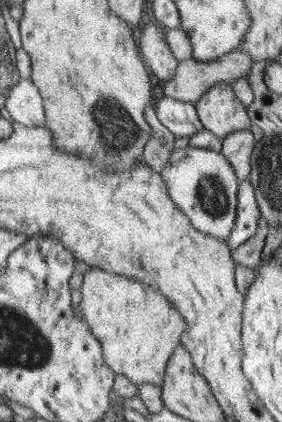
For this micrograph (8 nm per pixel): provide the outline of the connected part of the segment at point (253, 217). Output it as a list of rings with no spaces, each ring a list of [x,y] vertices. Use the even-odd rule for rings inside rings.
[[[248,179],[240,181],[237,196],[236,223],[234,223],[228,239],[225,240],[232,251],[242,246],[242,243],[248,241],[256,233],[260,217],[261,212],[252,184]]]

